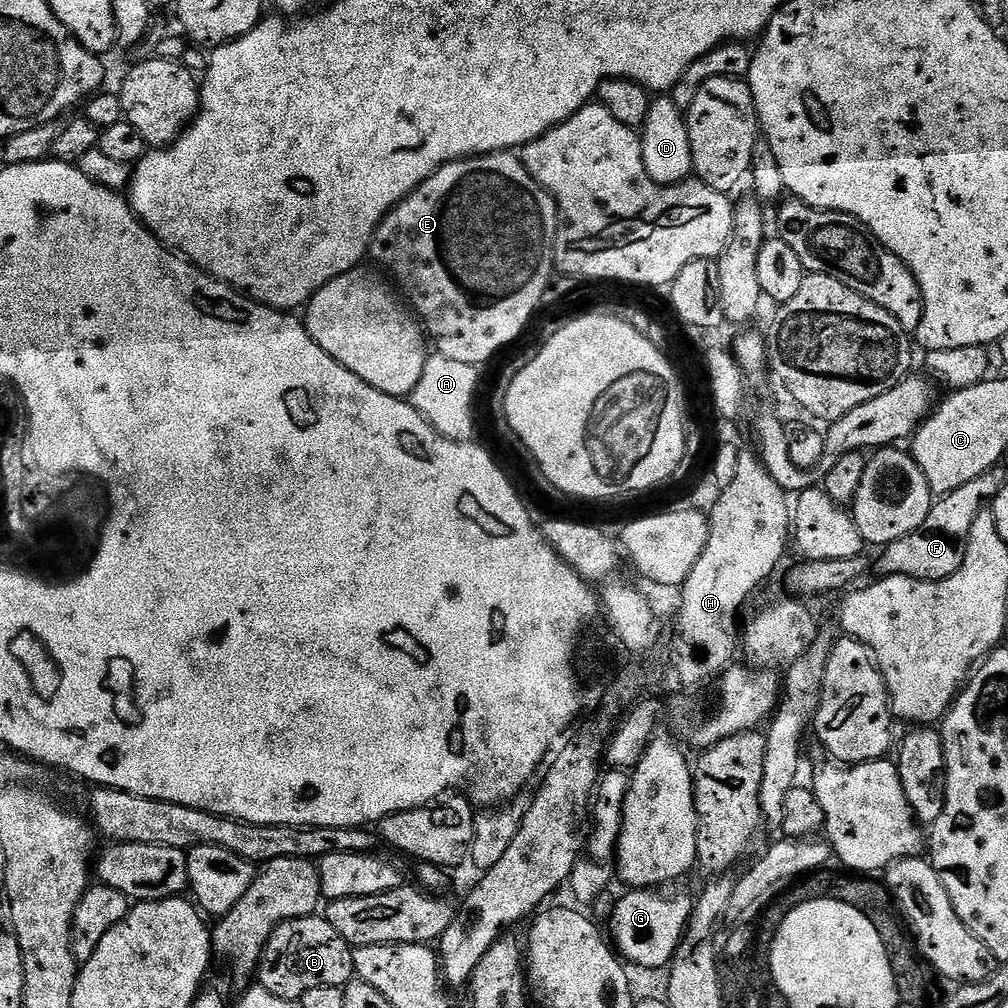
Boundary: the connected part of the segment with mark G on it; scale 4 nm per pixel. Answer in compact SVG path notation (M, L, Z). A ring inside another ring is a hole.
M628 890L612 908L611 943L628 964L638 967L667 968L680 945L688 920L692 917L693 897L680 892L677 896L663 896L660 890Z

